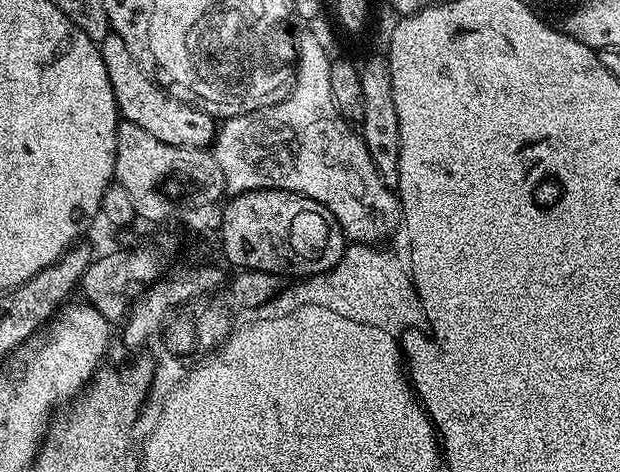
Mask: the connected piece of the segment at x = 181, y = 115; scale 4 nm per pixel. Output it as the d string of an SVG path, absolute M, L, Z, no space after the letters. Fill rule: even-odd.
M110 31L99 43L103 55L103 67L107 67L107 79L111 79L111 91L115 95L117 112L122 118L135 127L143 127L143 131L155 135L155 139L163 139L163 143L171 143L175 147L212 146L215 136L215 118L194 105L183 103L168 88L162 87L127 51L127 43L119 39L119 35Z

